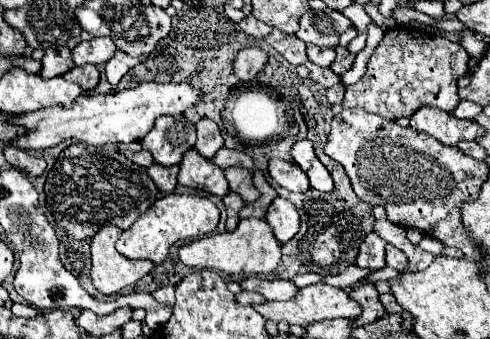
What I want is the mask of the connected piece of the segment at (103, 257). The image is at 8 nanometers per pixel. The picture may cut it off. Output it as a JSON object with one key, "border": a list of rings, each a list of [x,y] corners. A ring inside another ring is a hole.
{"border":[[[105,224],[91,240],[91,278],[101,294],[117,294],[153,270],[153,262],[127,260],[115,250],[119,234],[117,226]]]}

